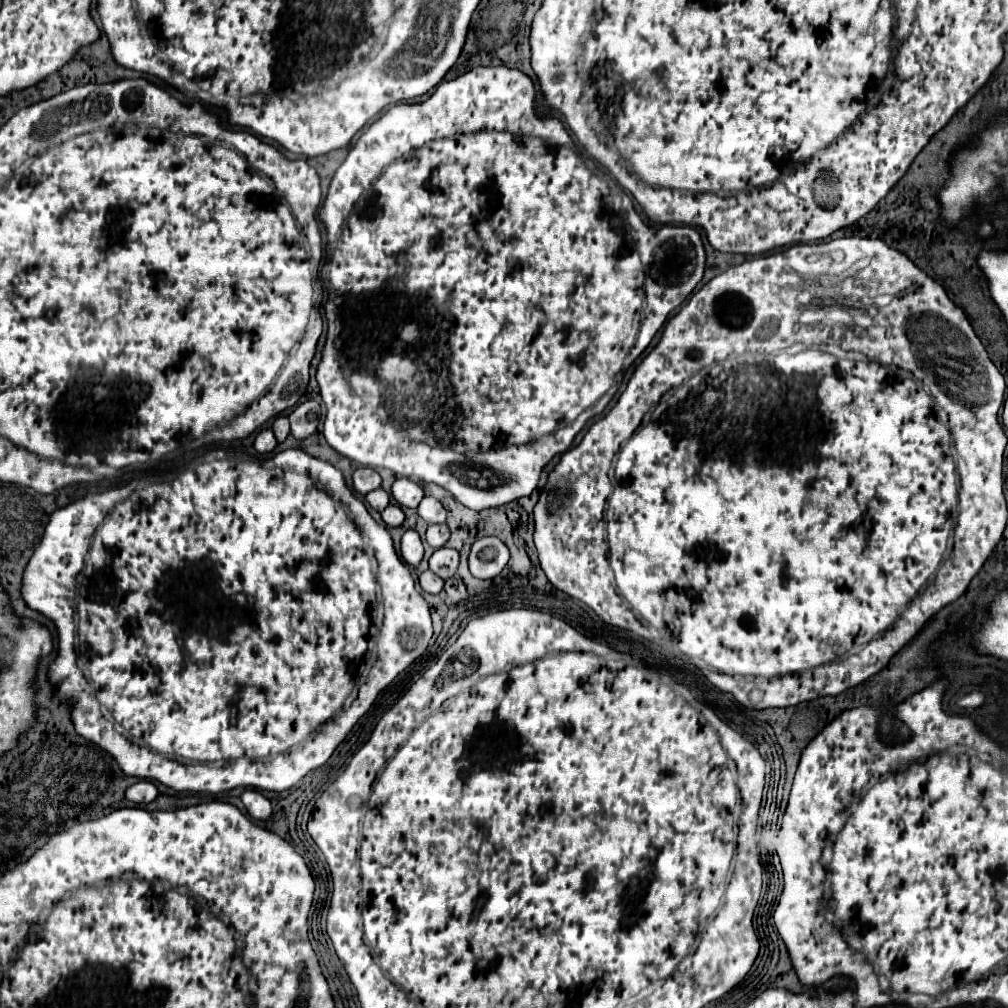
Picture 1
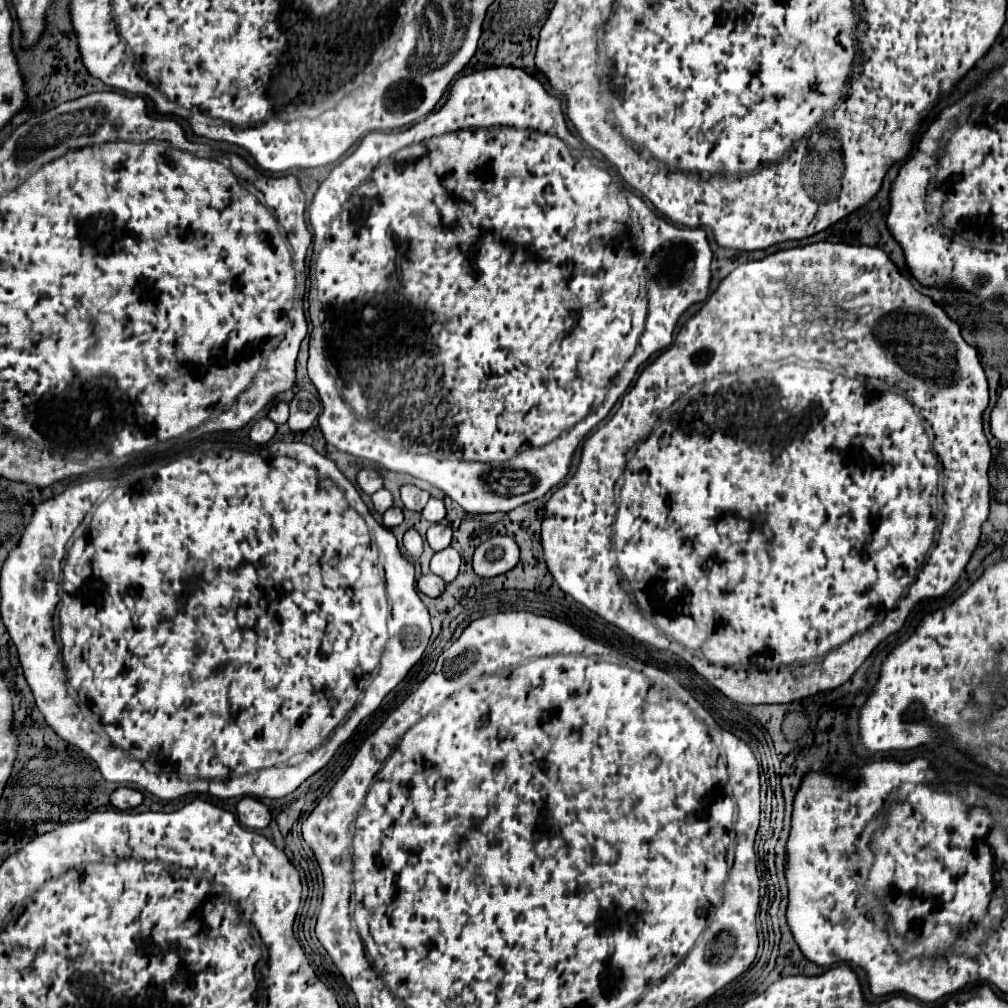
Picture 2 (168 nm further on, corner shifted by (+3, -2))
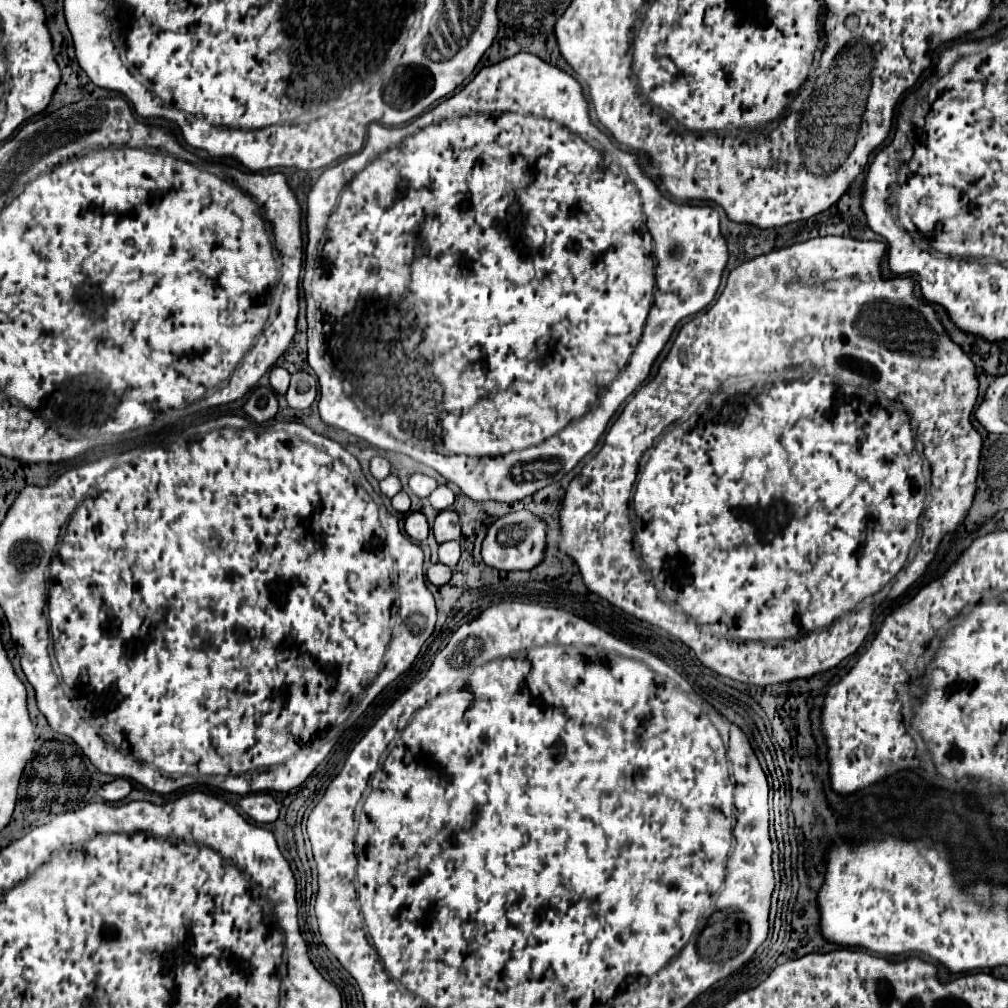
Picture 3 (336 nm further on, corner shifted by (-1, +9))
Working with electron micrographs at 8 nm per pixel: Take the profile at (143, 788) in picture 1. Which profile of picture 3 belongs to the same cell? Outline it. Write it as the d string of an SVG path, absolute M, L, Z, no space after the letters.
M115 779L111 783L101 785L99 797L103 797L105 801L121 801L129 795L129 791L131 791L131 785L127 779Z

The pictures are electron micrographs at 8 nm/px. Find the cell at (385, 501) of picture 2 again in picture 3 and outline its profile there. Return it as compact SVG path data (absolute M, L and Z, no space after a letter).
M389 475L389 477L385 477L381 481L381 493L387 495L389 499L395 497L399 491L401 491L401 483L399 483L399 479L395 475Z

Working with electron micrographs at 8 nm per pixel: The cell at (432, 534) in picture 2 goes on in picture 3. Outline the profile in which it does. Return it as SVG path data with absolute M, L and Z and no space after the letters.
M445 509L437 515L433 523L433 533L437 543L445 541L455 541L461 537L461 525L459 525L459 515L453 509Z

